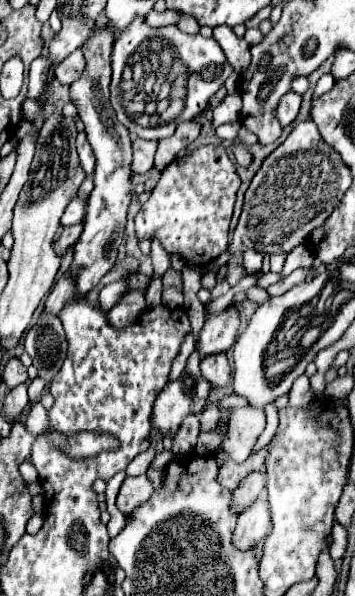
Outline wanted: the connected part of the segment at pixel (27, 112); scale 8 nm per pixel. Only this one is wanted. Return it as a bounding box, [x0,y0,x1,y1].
[22,99,41,122]

